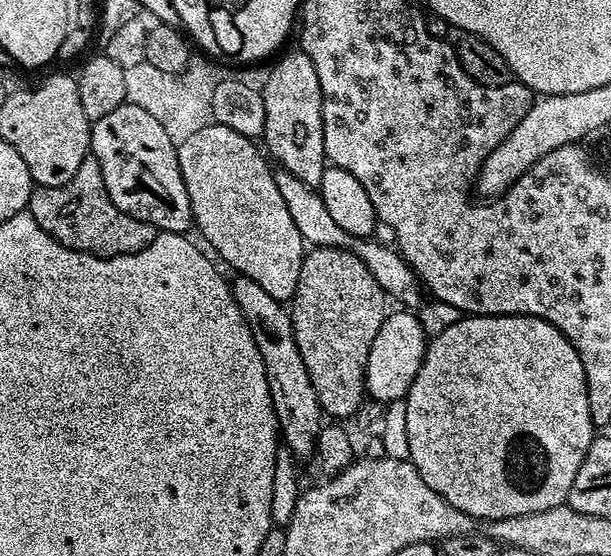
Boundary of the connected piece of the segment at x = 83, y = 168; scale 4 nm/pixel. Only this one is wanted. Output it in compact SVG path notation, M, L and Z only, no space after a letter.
M91 156L82 160L78 172L74 172L73 178L66 180L66 184L36 186L26 210L46 233L66 248L96 254L99 258L142 252L142 248L155 240L158 233L150 224L122 212L114 200L110 200L110 192L106 192L106 184L102 180L102 168Z

